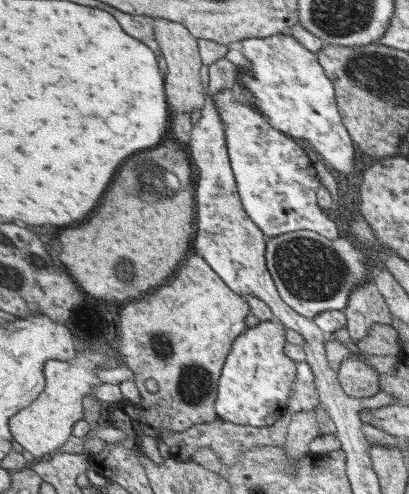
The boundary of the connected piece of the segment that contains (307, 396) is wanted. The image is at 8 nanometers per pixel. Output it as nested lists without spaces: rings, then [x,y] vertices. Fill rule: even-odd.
[[[306,361],[297,362],[298,377],[294,384],[294,391],[287,404],[287,410],[292,413],[310,411],[318,407],[320,398],[316,389],[316,376],[312,371],[312,365]]]

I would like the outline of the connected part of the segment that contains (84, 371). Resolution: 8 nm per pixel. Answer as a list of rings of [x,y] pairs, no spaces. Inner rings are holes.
[[[80,345],[77,346],[77,350],[77,356],[72,360],[57,359],[49,360],[46,363],[44,368],[45,390],[35,402],[20,410],[11,420],[14,440],[32,453],[35,459],[47,456],[47,454],[52,456],[71,438],[76,424],[85,418],[83,416],[85,414],[85,408],[83,408],[85,396],[87,394],[95,396],[96,386],[101,384],[95,370],[113,364],[113,360],[107,362],[109,356],[105,356],[101,352],[80,350]]]

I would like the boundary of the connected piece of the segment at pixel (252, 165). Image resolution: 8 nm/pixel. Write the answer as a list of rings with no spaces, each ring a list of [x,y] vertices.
[[[233,90],[217,94],[217,109],[226,124],[226,141],[245,211],[268,237],[313,231],[329,240],[339,238],[337,224],[319,206],[322,187],[309,154],[289,135],[277,130],[259,110],[235,100]]]

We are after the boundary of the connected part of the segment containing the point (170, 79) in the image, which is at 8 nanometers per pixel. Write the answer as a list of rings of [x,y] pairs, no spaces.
[[[153,18],[156,32],[156,39],[163,51],[163,62],[167,64],[165,74],[165,92],[169,95],[169,104],[177,113],[191,113],[193,110],[203,110],[207,100],[207,89],[203,88],[201,70],[203,60],[199,52],[197,37],[184,25],[179,22],[165,20],[164,18]]]

